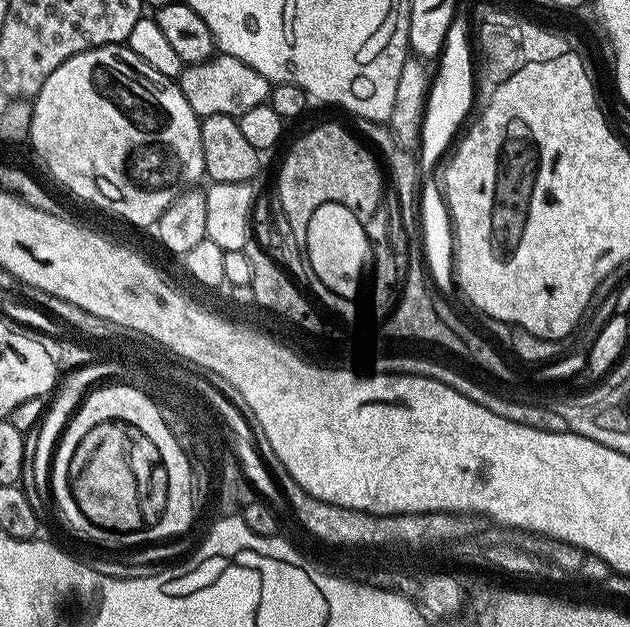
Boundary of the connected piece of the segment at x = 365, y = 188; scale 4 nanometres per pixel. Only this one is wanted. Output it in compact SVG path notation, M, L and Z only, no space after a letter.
M321 124L318 128L303 133L290 146L289 153L286 154L285 161L282 162L281 169L277 172L275 200L300 244L303 242L303 234L305 234L305 226L307 226L307 218L309 218L311 210L323 202L335 202L337 206L351 206L359 212L357 216L361 216L361 218L371 218L374 221L378 219L377 207L381 204L382 165L379 163L378 157L376 155L373 157L359 141L345 140L348 136L348 130L341 124Z

